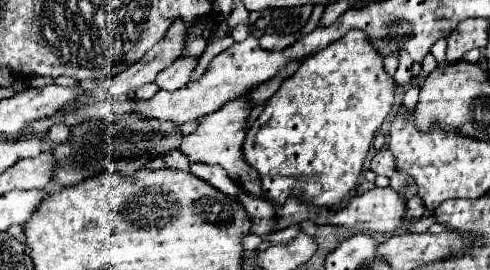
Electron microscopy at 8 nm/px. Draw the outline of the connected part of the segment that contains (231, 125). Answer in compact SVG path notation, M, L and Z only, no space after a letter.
M249 94L239 96L237 100L229 100L225 108L219 108L217 112L203 116L197 130L185 136L179 150L189 158L189 162L221 166L229 174L229 178L237 182L241 190L253 194L255 198L263 198L261 184L257 184L257 172L253 172L253 168L249 168L249 164L245 164L245 158L241 156L241 144L245 142L245 132L249 128L247 118L249 118Z

